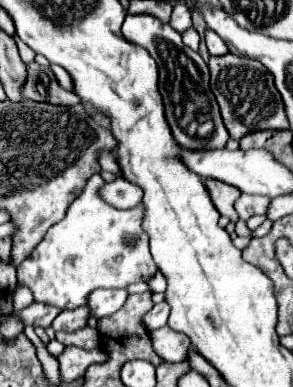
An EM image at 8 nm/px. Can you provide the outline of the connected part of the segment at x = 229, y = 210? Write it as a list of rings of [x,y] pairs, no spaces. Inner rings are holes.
[[[212,178],[204,180],[204,186],[206,186],[206,190],[208,190],[208,194],[210,194],[216,210],[218,210],[222,216],[230,218],[232,222],[238,222],[238,214],[236,214],[236,210],[234,210],[234,202],[238,200],[238,196],[240,196],[242,192],[236,190],[234,186],[226,186],[224,182],[218,182],[218,180],[212,180]]]

